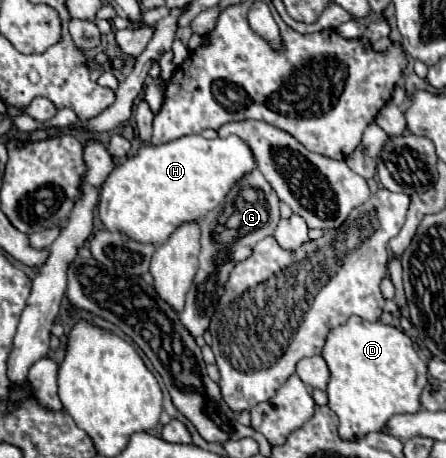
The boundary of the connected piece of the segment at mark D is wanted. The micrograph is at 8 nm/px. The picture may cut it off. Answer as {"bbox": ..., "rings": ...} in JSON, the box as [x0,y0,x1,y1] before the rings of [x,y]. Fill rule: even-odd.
{"bbox":[323,316,427,440],"rings":[[[351,316],[343,326],[329,332],[323,358],[331,370],[331,380],[327,384],[329,408],[339,418],[339,436],[343,440],[355,440],[355,436],[367,436],[369,432],[385,432],[387,420],[393,414],[421,410],[419,398],[427,384],[427,364],[417,356],[413,342],[401,330],[381,322],[371,324],[359,316]]]}

